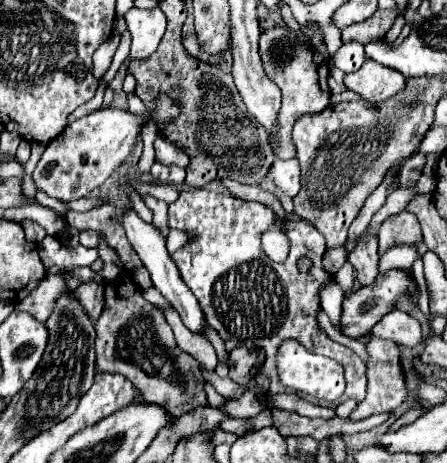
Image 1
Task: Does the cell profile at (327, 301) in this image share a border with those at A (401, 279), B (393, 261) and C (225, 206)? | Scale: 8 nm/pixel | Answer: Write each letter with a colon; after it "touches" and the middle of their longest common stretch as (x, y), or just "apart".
A: touches (341, 311)
B: apart
C: touches (320, 293)

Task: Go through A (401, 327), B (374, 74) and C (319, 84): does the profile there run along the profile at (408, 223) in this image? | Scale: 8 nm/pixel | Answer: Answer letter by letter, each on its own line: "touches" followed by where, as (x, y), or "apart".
A: apart
B: apart
C: apart

